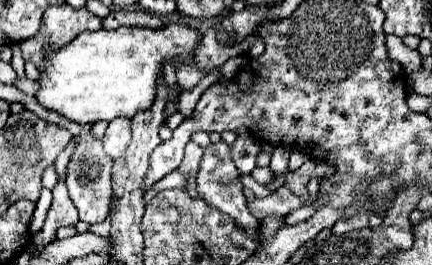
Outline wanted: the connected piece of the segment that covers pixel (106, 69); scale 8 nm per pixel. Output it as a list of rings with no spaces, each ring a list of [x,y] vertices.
[[[169,23],[157,31],[145,27],[83,31],[65,47],[43,47],[45,59],[37,79],[39,89],[35,99],[41,107],[75,123],[133,117],[137,111],[151,107],[155,99],[155,83],[161,75],[163,63],[173,63],[173,57],[193,57],[197,45],[197,31],[177,23]]]

